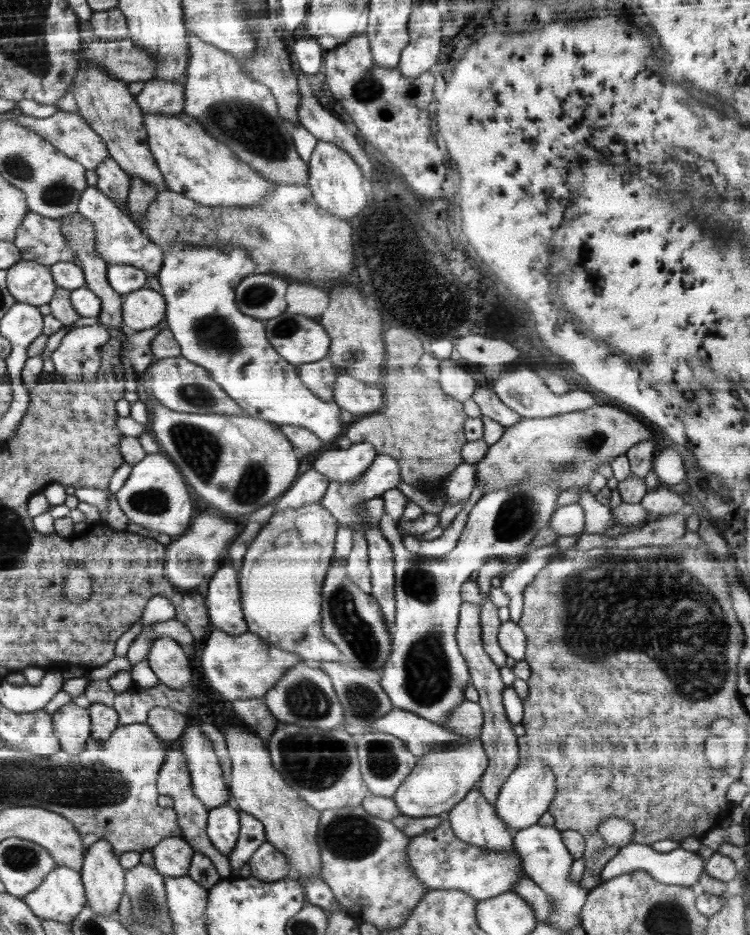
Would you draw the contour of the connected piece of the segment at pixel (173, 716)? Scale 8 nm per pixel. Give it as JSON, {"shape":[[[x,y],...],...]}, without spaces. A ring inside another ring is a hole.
{"shape":[[[162,706],[149,710],[145,720],[156,738],[160,739],[164,743],[163,746],[168,749],[177,742],[184,733],[187,723],[190,722],[184,714]]]}

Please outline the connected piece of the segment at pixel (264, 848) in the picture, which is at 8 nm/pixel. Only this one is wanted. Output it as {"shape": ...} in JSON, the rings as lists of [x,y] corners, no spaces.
{"shape":[[[268,841],[262,843],[258,850],[247,862],[250,865],[250,877],[261,879],[262,881],[276,881],[287,877],[291,866],[288,857],[284,853],[274,848]]]}

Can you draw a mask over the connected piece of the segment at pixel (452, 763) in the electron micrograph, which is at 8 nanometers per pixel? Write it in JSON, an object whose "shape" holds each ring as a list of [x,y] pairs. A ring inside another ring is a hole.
{"shape":[[[458,738],[452,743],[466,746],[436,750],[422,756],[408,777],[396,789],[392,800],[400,813],[418,818],[448,813],[478,785],[489,762],[480,739]]]}

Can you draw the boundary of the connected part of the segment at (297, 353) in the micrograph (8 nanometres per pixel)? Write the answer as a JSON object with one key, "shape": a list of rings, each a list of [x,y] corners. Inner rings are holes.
{"shape":[[[290,312],[266,321],[265,334],[274,350],[293,365],[316,362],[328,354],[330,338],[314,319]]]}

